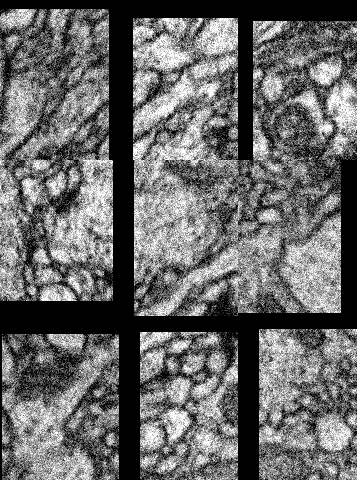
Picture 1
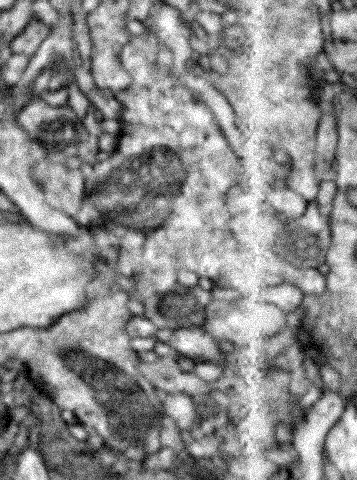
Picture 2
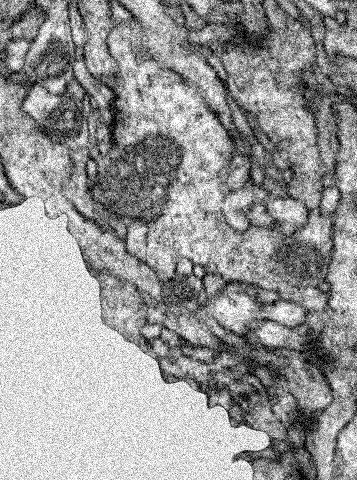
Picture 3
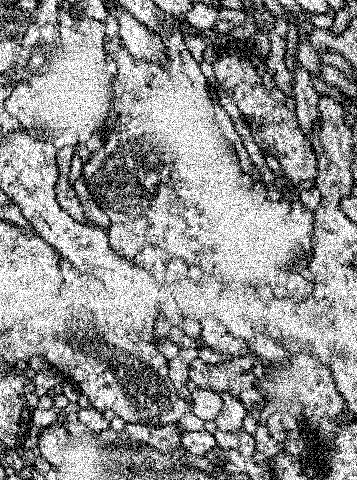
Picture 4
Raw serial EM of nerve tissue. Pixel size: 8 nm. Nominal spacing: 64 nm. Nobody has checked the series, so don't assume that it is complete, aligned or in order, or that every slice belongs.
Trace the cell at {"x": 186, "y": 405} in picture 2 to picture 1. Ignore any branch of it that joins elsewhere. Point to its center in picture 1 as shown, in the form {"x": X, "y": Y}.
{"x": 175, "y": 421}

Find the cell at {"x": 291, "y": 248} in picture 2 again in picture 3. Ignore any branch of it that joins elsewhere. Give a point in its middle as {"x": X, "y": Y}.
{"x": 304, "y": 261}

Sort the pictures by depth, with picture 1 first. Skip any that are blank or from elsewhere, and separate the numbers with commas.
1, 4, 3, 2

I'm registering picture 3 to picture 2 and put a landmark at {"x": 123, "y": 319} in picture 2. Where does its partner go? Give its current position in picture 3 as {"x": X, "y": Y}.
{"x": 132, "y": 307}

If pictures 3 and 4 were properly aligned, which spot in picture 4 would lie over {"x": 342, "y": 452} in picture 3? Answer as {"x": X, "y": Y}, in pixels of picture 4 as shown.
{"x": 347, "y": 464}

